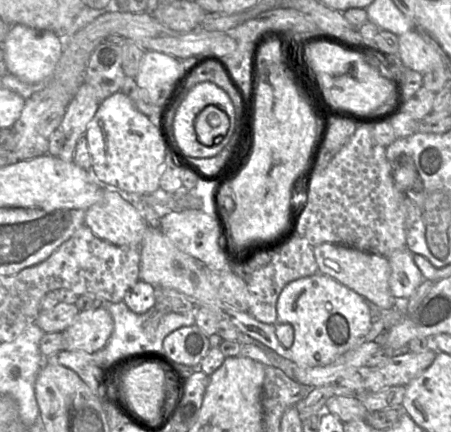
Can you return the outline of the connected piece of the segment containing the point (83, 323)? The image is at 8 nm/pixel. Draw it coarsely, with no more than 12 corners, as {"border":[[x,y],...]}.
{"border":[[105,306],[81,311],[63,331],[65,350],[96,354],[113,318]]}

